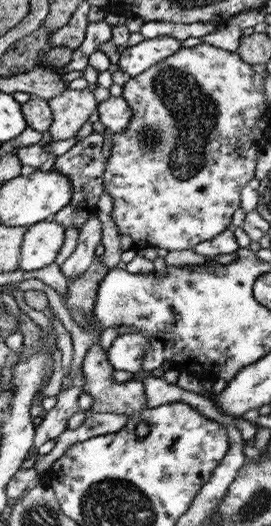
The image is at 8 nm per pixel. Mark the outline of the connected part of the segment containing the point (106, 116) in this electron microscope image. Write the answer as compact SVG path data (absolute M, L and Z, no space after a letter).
M111 96L103 102L99 102L97 109L99 121L113 135L125 131L133 121L133 109L129 107L129 103L123 97Z

